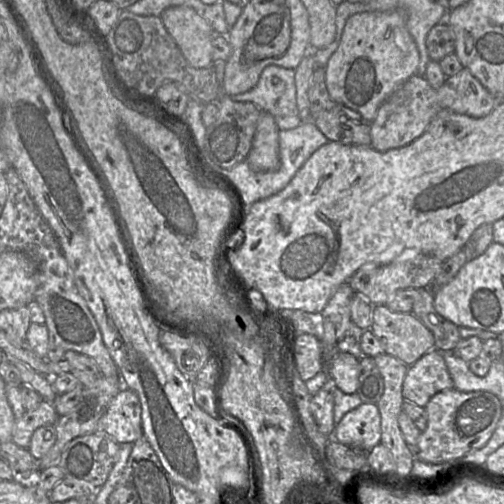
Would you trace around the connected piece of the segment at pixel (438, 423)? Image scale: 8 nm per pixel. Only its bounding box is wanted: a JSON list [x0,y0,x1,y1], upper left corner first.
[410,390,502,464]

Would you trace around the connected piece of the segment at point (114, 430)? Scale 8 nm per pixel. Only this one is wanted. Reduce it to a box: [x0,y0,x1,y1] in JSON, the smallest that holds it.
[95,389,142,445]

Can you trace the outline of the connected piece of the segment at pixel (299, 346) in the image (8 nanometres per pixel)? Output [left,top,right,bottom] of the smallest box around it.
[294,334,325,382]

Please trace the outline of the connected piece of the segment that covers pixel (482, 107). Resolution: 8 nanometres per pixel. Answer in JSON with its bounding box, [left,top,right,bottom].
[370,68,499,151]

